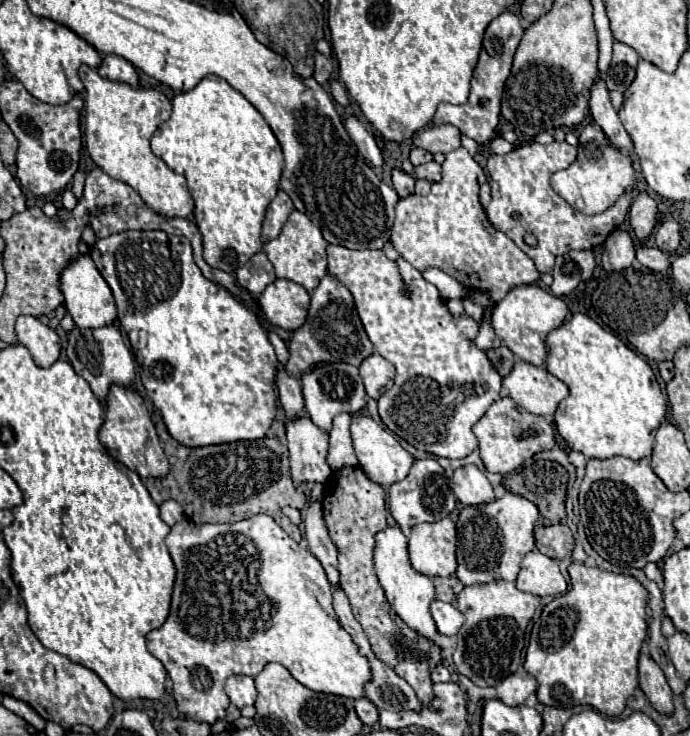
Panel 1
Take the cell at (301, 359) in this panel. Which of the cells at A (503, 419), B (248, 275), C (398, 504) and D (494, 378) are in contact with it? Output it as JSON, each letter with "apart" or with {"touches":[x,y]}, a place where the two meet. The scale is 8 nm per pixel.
{"A":"apart","B":"apart","C":"apart","D":{"touches":[355,308]}}

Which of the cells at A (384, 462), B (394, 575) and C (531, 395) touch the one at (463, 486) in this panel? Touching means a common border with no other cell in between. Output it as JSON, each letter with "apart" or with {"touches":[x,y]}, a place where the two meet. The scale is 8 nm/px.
{"A":"apart","B":"apart","C":"apart"}

